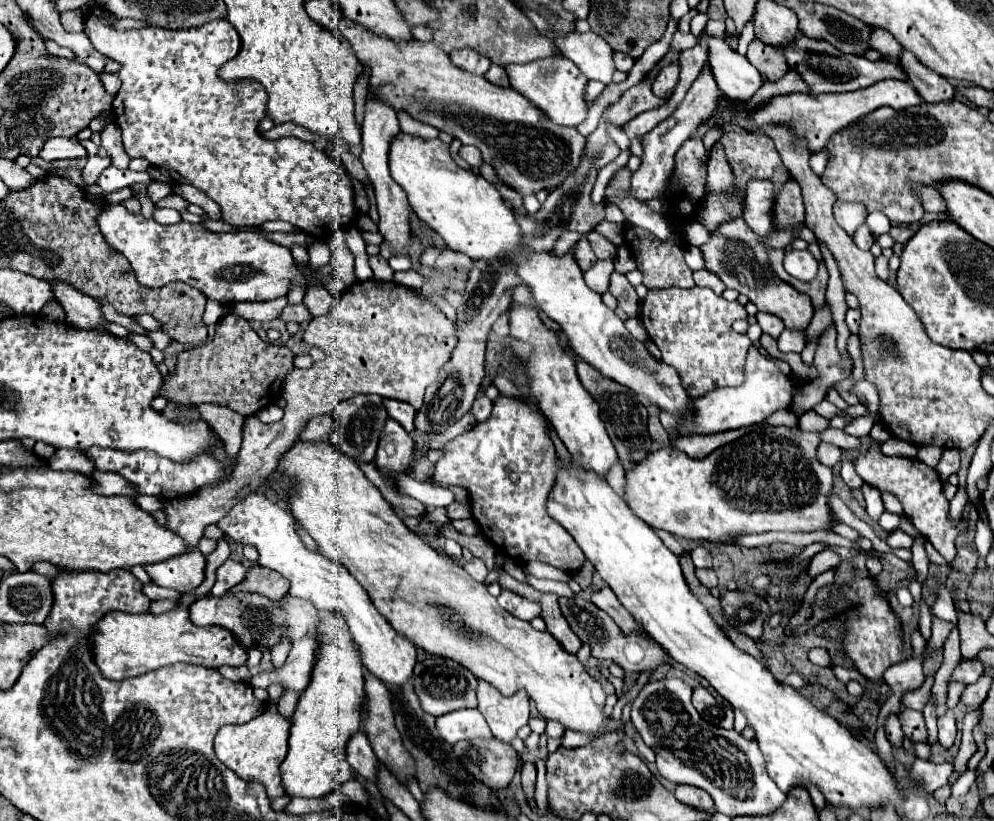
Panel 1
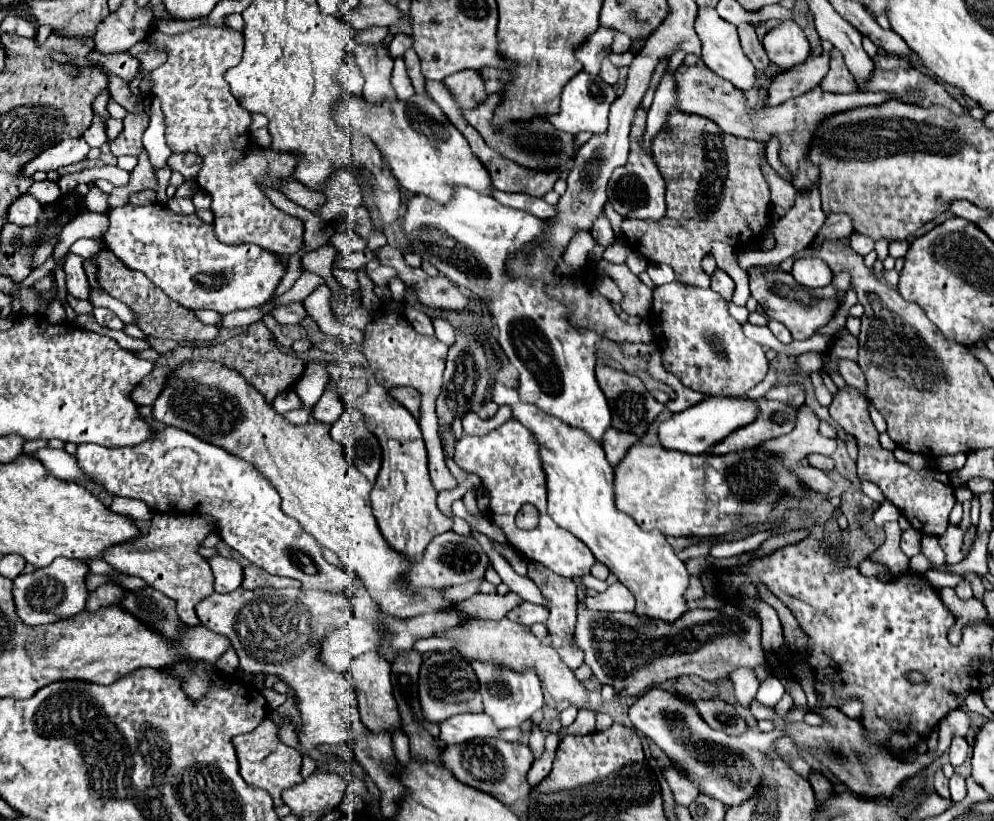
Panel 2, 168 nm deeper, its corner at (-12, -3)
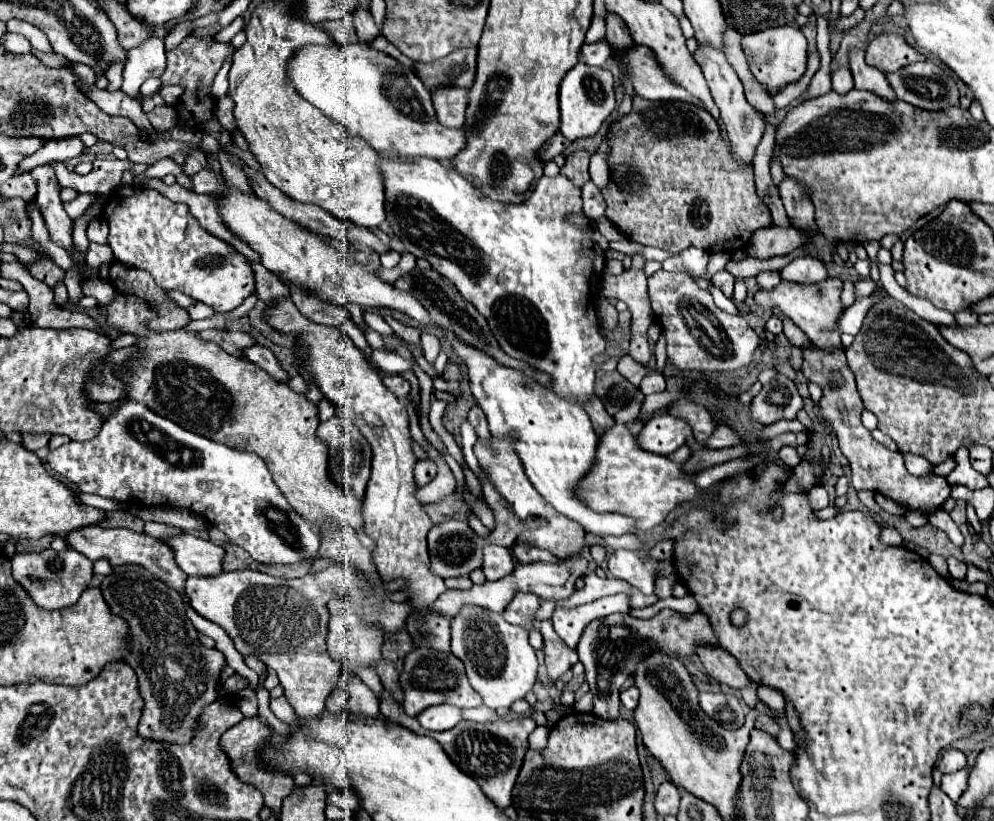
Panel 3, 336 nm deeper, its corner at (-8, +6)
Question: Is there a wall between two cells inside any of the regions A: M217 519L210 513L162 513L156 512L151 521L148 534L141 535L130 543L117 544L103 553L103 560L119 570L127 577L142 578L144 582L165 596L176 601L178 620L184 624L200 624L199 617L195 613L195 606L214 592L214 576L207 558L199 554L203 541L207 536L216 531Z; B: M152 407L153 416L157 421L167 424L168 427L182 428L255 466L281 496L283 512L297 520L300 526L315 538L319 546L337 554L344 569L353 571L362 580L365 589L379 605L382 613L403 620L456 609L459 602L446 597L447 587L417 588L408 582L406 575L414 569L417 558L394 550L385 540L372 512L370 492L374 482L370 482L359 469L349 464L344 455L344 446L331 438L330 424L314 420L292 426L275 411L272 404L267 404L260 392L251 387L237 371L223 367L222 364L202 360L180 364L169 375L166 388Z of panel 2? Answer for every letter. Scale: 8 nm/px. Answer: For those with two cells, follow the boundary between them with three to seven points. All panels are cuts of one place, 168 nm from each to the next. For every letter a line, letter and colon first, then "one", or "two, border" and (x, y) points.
A: one
B: one

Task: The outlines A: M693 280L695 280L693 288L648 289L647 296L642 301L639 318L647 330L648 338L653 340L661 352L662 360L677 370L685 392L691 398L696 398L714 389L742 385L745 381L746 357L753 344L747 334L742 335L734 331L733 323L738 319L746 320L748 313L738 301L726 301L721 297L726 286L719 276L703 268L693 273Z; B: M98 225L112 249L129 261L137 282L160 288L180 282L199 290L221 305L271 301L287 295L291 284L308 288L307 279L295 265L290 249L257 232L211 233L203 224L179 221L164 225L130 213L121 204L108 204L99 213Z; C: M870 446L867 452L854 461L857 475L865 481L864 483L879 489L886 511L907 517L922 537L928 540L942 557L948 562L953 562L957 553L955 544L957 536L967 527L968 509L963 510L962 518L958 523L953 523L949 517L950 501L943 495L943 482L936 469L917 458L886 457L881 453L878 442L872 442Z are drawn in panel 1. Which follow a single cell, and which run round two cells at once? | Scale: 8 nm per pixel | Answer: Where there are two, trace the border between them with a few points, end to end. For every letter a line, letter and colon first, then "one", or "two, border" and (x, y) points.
A: two, border (695, 286), (709, 287), (720, 296)
B: one
C: two, border (882, 493), (889, 492), (892, 494), (899, 501), (904, 515)

